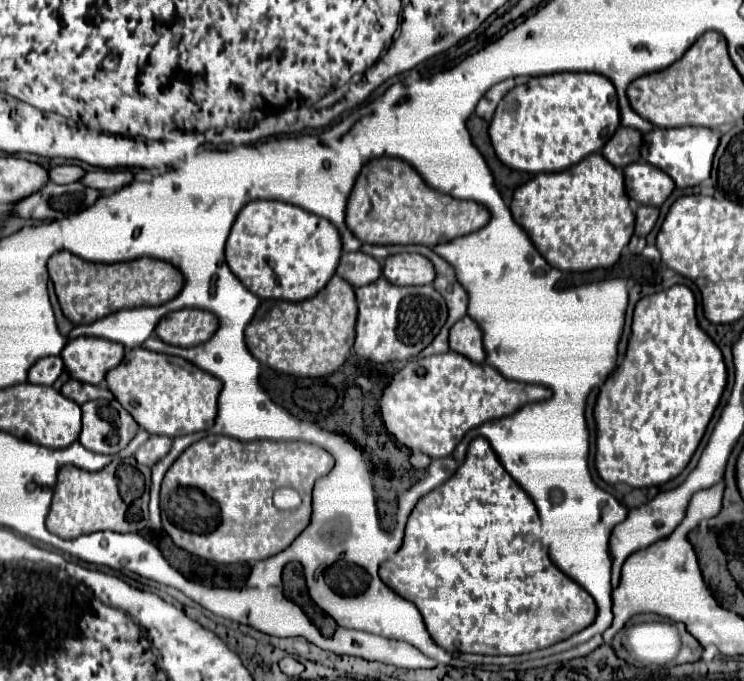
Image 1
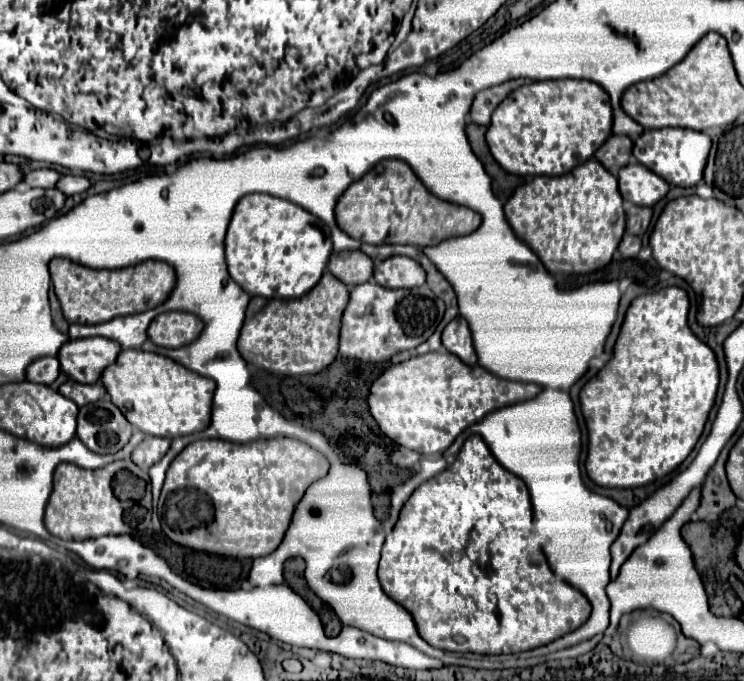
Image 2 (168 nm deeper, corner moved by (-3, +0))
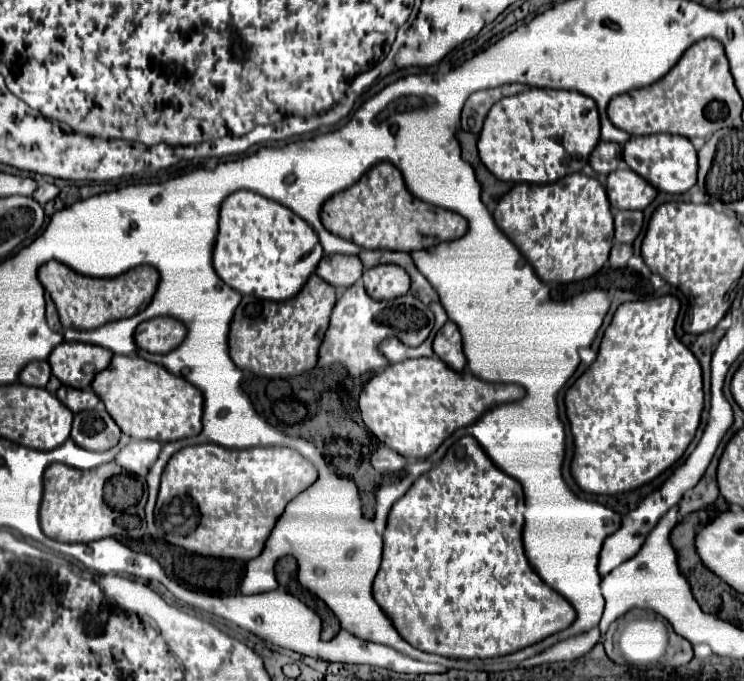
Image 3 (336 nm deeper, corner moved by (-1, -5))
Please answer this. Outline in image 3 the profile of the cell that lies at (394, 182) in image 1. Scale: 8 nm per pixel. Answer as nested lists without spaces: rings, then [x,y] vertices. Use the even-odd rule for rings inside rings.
[[[392,163],[374,165],[356,185],[330,197],[324,203],[320,217],[330,233],[352,241],[362,249],[392,249],[412,253],[414,249],[430,247],[426,239],[414,239],[414,235],[452,241],[460,239],[468,231],[468,221],[462,215],[412,197],[402,173]]]

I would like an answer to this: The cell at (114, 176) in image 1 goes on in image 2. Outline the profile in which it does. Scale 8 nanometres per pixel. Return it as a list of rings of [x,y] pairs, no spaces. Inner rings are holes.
[[[62,176],[62,178],[56,182],[56,188],[62,190],[62,194],[66,194],[66,196],[80,194],[80,192],[84,192],[88,186],[90,186],[90,182],[88,182],[88,178],[84,178],[84,176]]]

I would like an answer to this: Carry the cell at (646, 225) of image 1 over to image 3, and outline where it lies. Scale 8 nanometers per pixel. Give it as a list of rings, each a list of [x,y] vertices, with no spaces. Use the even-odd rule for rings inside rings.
[[[618,211],[614,215],[616,239],[620,243],[634,243],[634,239],[642,231],[642,223],[644,223],[642,211]]]

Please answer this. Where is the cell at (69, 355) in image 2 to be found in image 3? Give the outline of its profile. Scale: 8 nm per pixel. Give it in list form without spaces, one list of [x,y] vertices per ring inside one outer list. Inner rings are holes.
[[[60,343],[48,357],[52,373],[70,387],[88,387],[96,373],[110,365],[112,353],[88,343]]]

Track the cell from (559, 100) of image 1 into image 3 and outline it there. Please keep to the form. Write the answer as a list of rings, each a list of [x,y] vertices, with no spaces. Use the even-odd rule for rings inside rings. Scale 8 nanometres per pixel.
[[[528,89],[524,93],[518,93],[518,95],[512,95],[512,97],[504,97],[502,101],[498,101],[494,105],[494,109],[490,109],[486,121],[484,121],[484,127],[482,127],[482,133],[480,133],[480,139],[478,139],[478,151],[480,151],[480,159],[482,163],[500,179],[500,181],[512,181],[512,183],[554,183],[558,181],[560,177],[568,175],[570,173],[570,163],[578,163],[576,169],[580,169],[580,165],[584,165],[590,157],[590,153],[594,151],[594,145],[598,145],[600,141],[600,117],[598,117],[598,107],[594,105],[594,101],[590,101],[590,97],[582,95],[582,93],[574,93],[574,91],[552,91],[552,89]]]

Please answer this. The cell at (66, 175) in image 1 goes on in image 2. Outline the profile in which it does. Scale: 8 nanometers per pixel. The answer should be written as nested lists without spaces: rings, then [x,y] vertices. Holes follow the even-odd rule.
[[[44,168],[44,170],[32,170],[32,172],[26,172],[24,174],[24,180],[28,186],[34,186],[34,188],[54,188],[54,184],[58,182],[60,174],[50,170],[50,168]]]

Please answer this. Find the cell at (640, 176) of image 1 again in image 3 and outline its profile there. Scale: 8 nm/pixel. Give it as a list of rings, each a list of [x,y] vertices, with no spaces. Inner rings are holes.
[[[616,169],[608,175],[606,193],[610,205],[616,209],[638,209],[644,211],[656,197],[656,189],[638,177],[638,173],[630,173],[630,169]]]

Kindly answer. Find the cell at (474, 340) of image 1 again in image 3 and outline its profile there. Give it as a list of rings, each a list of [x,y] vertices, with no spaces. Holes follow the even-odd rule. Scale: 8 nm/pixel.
[[[446,321],[446,325],[436,333],[434,353],[456,371],[462,371],[466,367],[466,357],[462,351],[462,335],[456,323]]]

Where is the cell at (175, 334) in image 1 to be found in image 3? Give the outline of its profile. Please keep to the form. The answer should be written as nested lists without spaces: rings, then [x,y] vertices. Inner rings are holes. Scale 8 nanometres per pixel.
[[[154,317],[138,325],[134,339],[140,349],[150,353],[168,353],[186,339],[186,325],[174,317]]]

